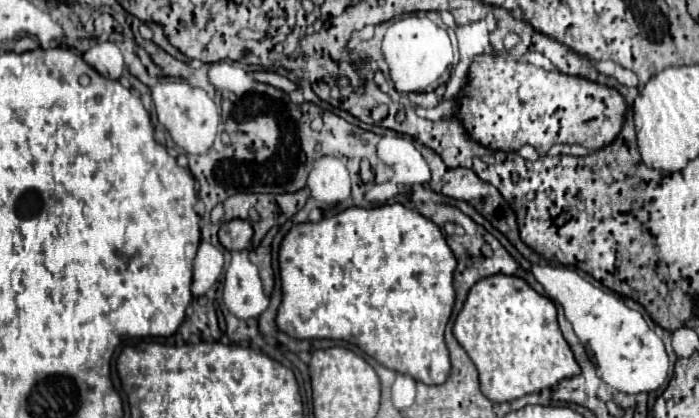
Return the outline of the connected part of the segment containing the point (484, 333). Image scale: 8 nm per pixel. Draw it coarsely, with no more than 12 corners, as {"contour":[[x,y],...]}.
{"contour":[[479,280],[453,334],[493,402],[581,374],[555,304]]}

